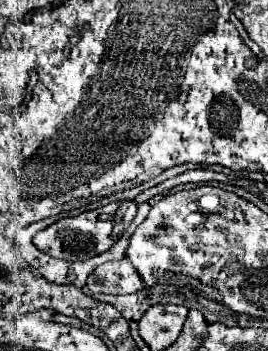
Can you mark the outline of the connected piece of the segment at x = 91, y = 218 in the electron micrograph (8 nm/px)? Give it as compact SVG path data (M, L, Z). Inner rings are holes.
M166 180L154 188L148 188L144 190L134 202L130 200L124 200L124 202L110 202L102 208L96 208L96 210L90 210L90 212L84 212L80 216L72 216L72 218L60 218L58 222L54 222L52 226L48 226L46 230L40 230L36 236L34 236L34 244L38 250L54 256L54 258L62 258L62 260L68 260L68 262L74 262L74 260L88 260L92 256L98 256L98 254L104 254L108 252L118 240L120 236L124 234L124 230L132 224L134 216L136 216L136 210L138 210L138 204L150 200L152 196L156 194L162 194L166 192L168 188L172 188L174 182Z

